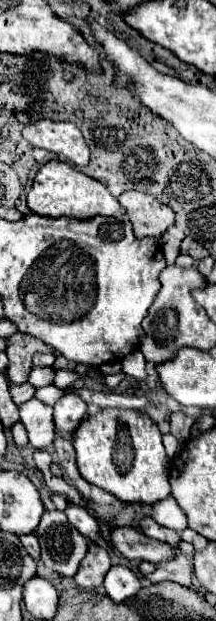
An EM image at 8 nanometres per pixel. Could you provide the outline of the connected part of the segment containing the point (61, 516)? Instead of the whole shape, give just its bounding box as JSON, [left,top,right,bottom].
[37,510,87,576]

